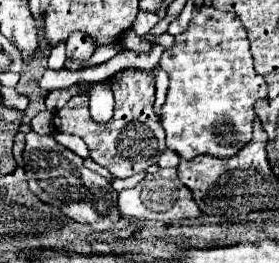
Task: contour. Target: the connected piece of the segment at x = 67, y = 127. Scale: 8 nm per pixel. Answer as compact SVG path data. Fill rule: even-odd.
M124 69L120 73L116 73L112 77L112 89L114 89L114 115L108 123L96 123L92 117L90 117L90 111L88 111L88 95L76 95L72 97L58 113L54 113L54 129L58 133L68 133L68 135L78 135L84 139L84 143L88 145L90 149L90 157L106 167L114 177L132 177L140 171L146 171L150 165L156 165L158 163L158 155L162 155L162 151L166 149L166 143L164 143L164 131L160 127L160 121L154 113L154 73L152 71L138 71L138 69Z

